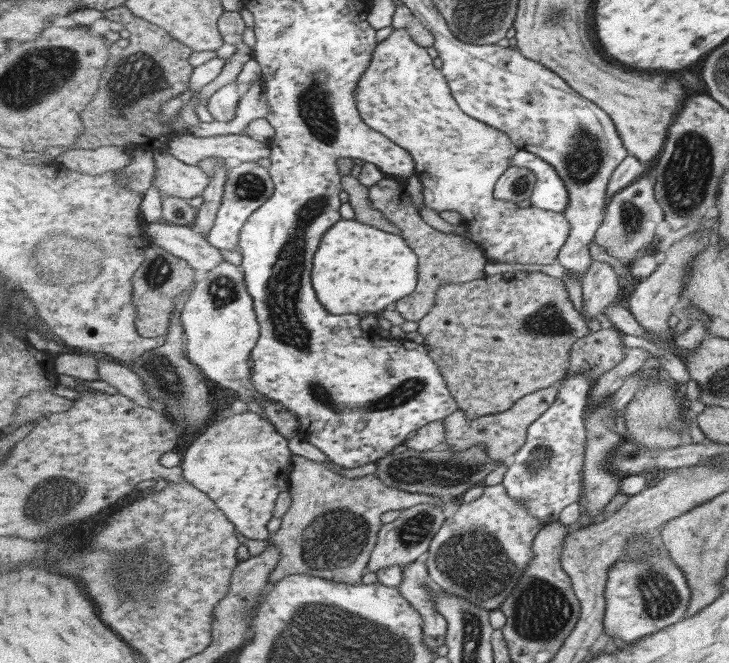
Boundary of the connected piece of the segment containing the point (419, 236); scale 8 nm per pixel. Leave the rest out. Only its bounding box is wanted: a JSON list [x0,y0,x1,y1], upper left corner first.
[369,176,488,322]

